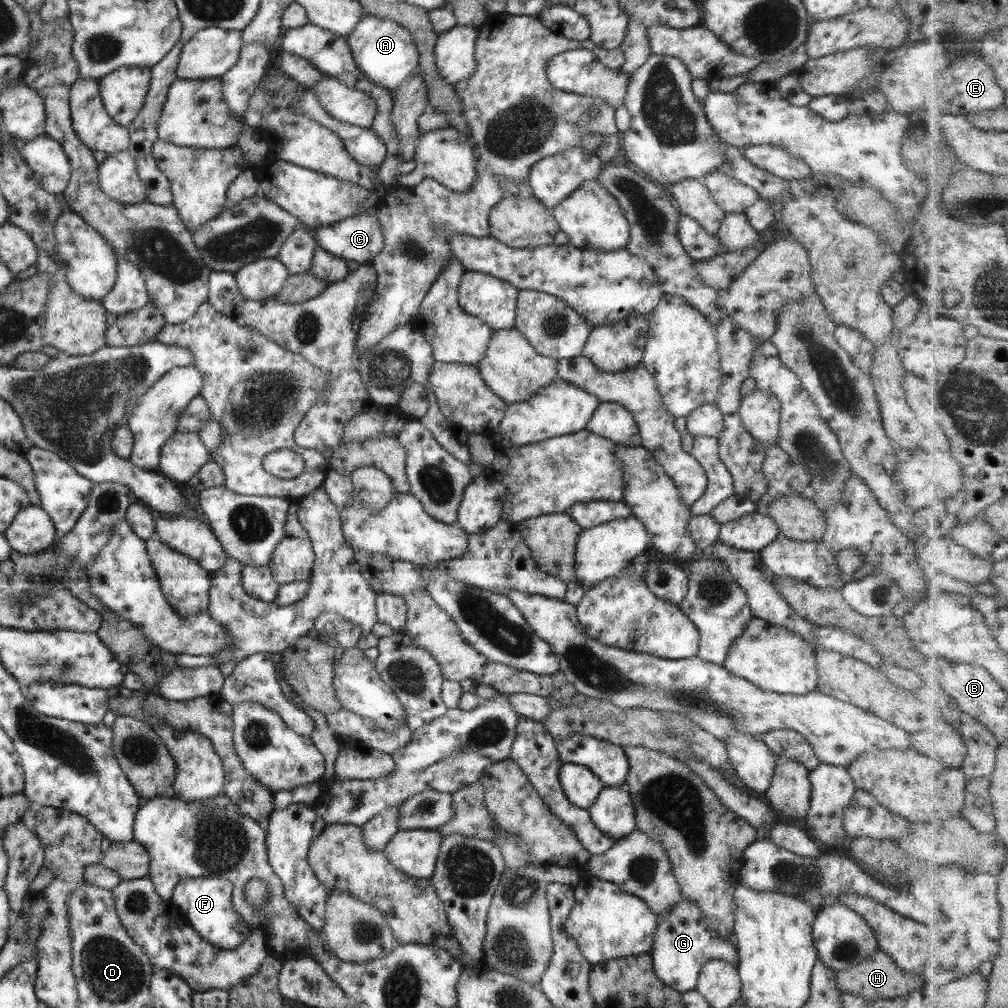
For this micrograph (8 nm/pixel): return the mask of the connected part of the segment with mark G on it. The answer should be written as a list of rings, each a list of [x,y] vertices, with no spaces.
[[[683,898],[676,907],[672,907],[659,918],[650,955],[653,957],[655,975],[666,986],[685,993],[695,989],[705,962],[712,959],[729,962],[735,949],[734,941],[720,940],[717,937],[712,925],[704,919],[702,909]]]

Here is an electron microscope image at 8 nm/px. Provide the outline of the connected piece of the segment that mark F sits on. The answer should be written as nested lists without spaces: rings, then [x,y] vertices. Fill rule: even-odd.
[[[185,878],[176,885],[171,902],[180,908],[200,938],[224,951],[239,945],[253,932],[232,907],[233,884],[222,878]]]

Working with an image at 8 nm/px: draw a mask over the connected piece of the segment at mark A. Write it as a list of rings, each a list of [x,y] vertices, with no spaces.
[[[364,14],[346,41],[364,76],[376,87],[390,91],[393,99],[398,87],[419,70],[419,50],[415,45],[413,34],[390,19],[382,20]]]

